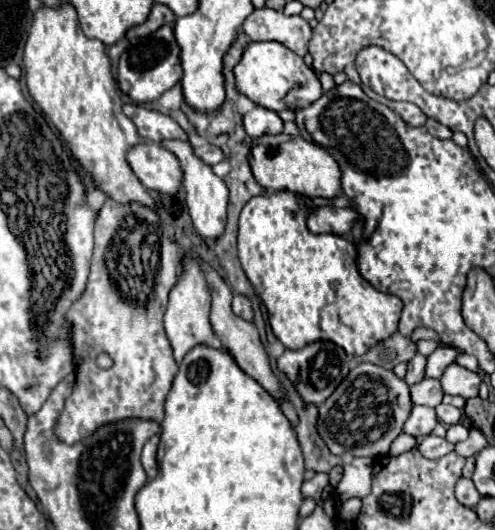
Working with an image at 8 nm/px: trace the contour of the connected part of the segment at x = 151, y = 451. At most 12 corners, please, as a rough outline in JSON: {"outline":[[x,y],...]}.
{"outline":[[154,437],[142,449],[142,467],[150,479],[158,473],[158,441]]}

